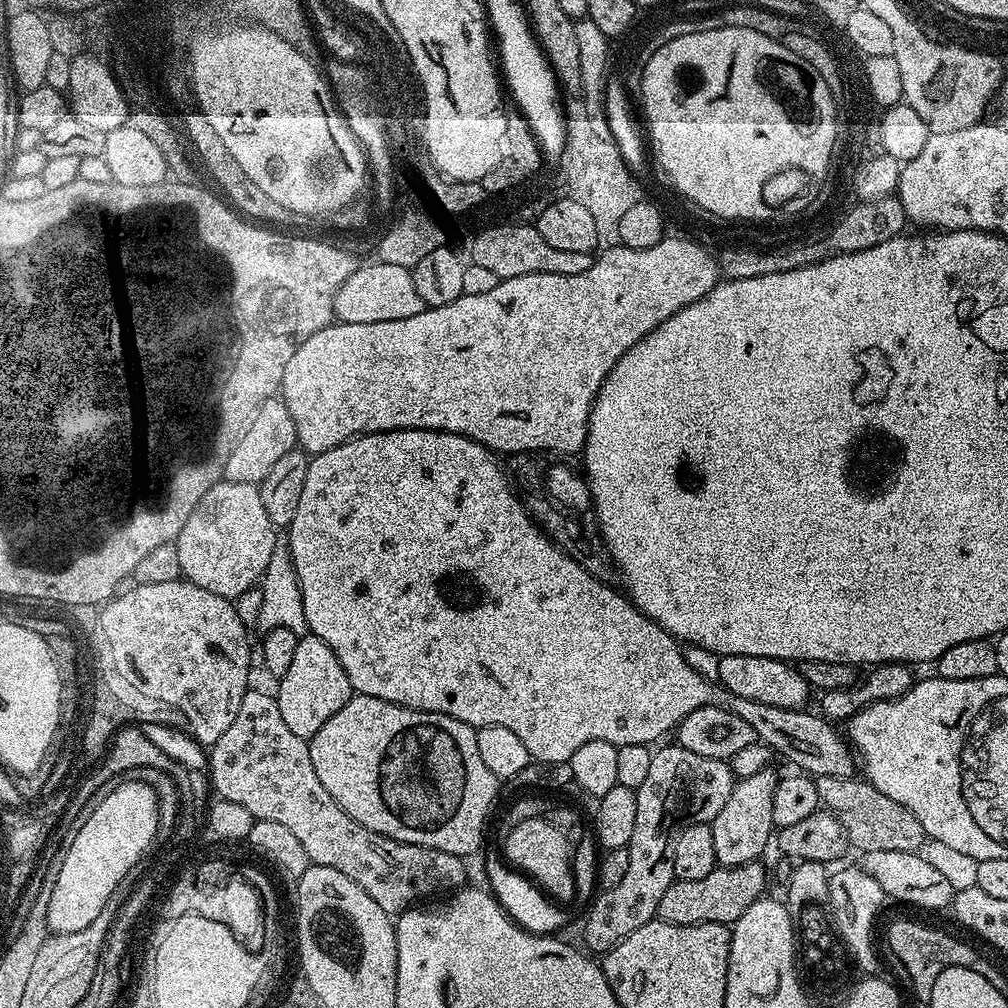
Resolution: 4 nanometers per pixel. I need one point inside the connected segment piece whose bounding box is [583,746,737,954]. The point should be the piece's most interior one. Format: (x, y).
(682, 789)

